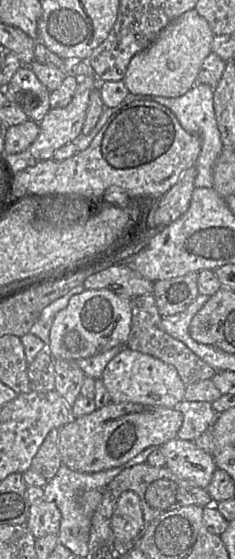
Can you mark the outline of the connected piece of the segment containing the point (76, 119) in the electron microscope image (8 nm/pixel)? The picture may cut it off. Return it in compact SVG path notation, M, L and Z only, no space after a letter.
M94 75L79 79L70 103L62 108L50 108L39 122L39 134L30 145L33 161L53 159L54 152L73 141L82 133L91 92L98 87Z

